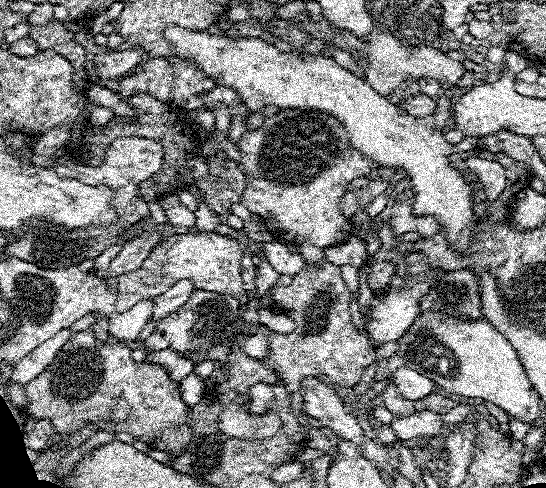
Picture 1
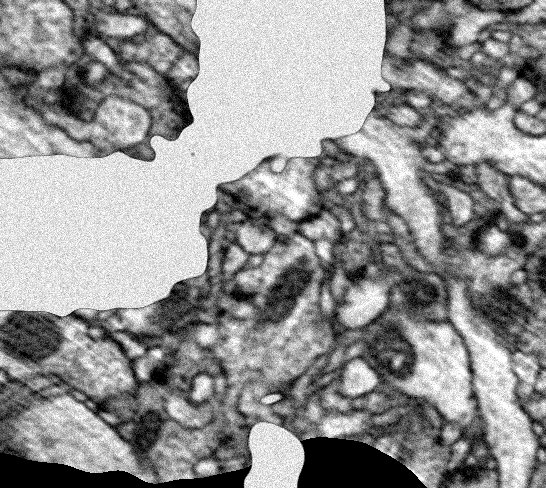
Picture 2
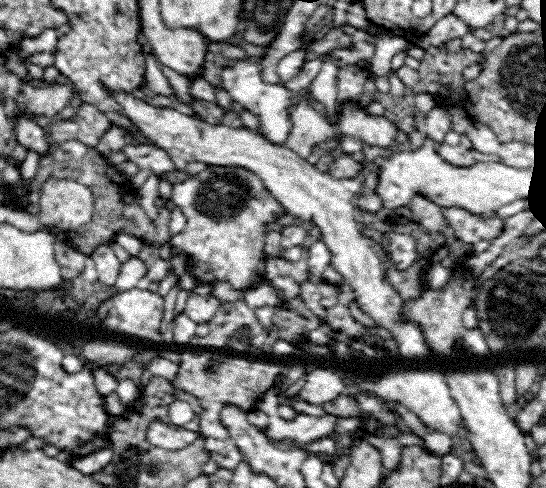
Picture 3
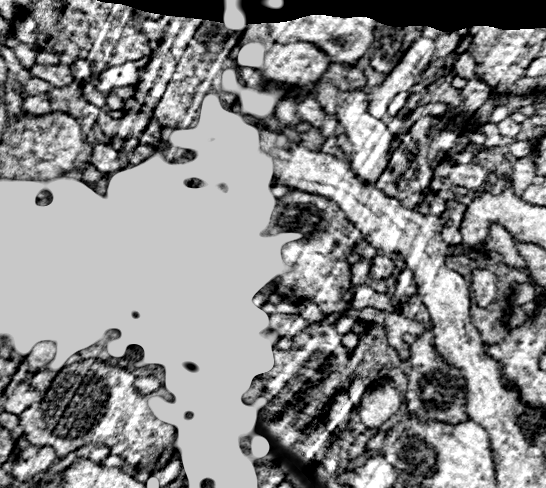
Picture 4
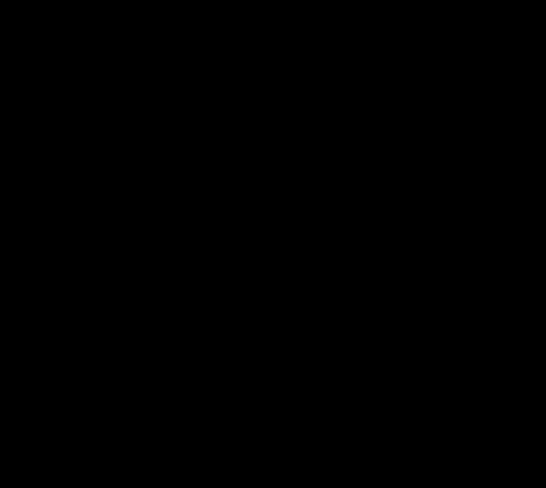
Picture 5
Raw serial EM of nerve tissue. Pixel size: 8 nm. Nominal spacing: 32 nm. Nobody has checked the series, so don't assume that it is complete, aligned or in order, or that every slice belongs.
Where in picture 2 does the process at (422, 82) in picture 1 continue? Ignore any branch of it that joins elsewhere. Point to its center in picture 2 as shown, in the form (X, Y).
(419, 100)

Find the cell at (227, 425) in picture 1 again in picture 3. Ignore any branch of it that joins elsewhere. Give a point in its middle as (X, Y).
(160, 435)

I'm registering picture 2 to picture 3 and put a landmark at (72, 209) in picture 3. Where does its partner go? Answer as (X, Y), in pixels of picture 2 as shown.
(127, 127)

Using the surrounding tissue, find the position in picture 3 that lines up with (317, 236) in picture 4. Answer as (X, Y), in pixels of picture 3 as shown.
(236, 206)

